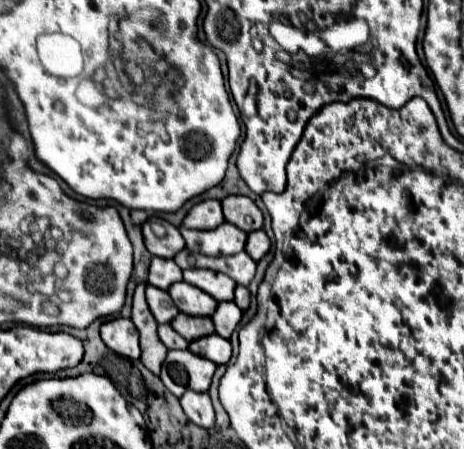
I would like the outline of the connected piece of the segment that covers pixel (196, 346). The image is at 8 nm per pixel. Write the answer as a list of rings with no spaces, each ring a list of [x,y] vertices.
[[[216,334],[192,340],[188,350],[198,354],[198,356],[202,356],[202,358],[212,360],[214,364],[226,364],[230,360],[230,356],[232,356],[230,342],[224,340],[222,336],[216,336]]]

